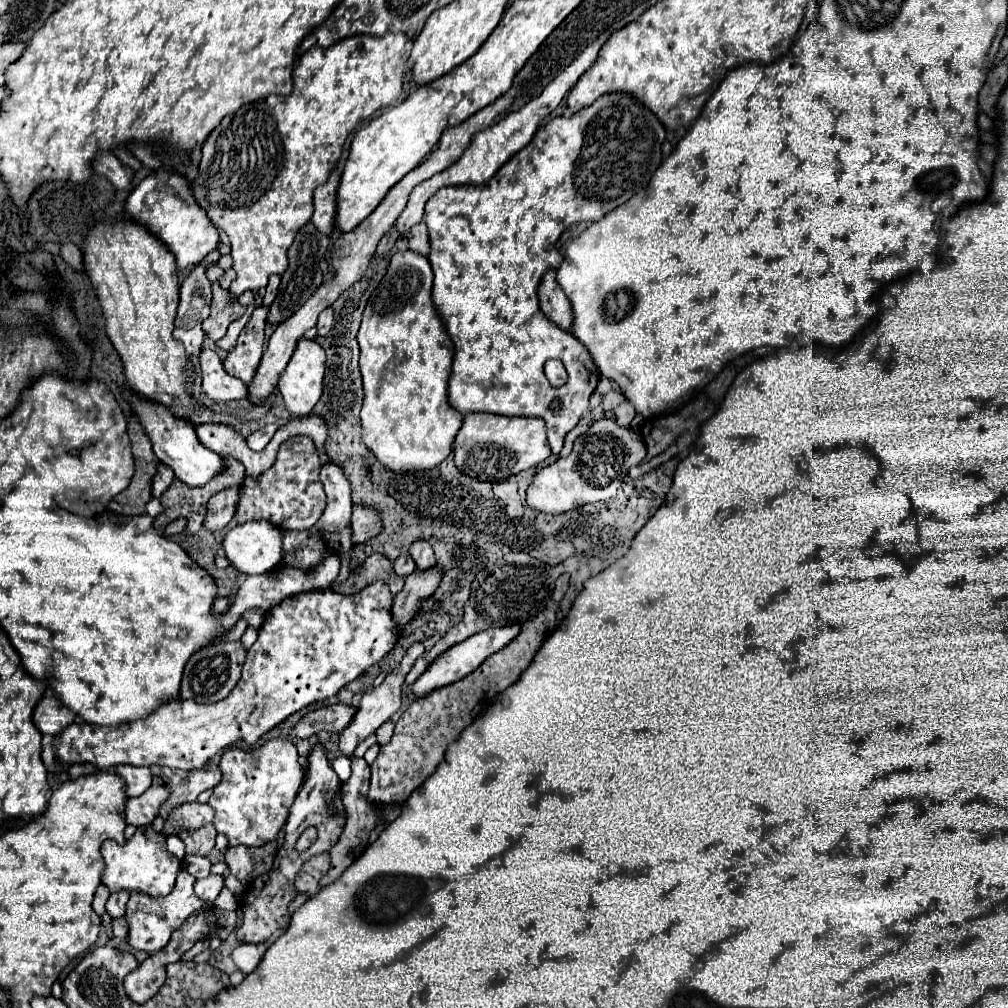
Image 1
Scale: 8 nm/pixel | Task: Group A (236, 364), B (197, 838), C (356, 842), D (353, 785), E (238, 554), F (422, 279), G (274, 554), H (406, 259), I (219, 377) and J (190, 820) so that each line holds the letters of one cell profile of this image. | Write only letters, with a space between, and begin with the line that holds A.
A
B
C D
E G
F H
I
J

